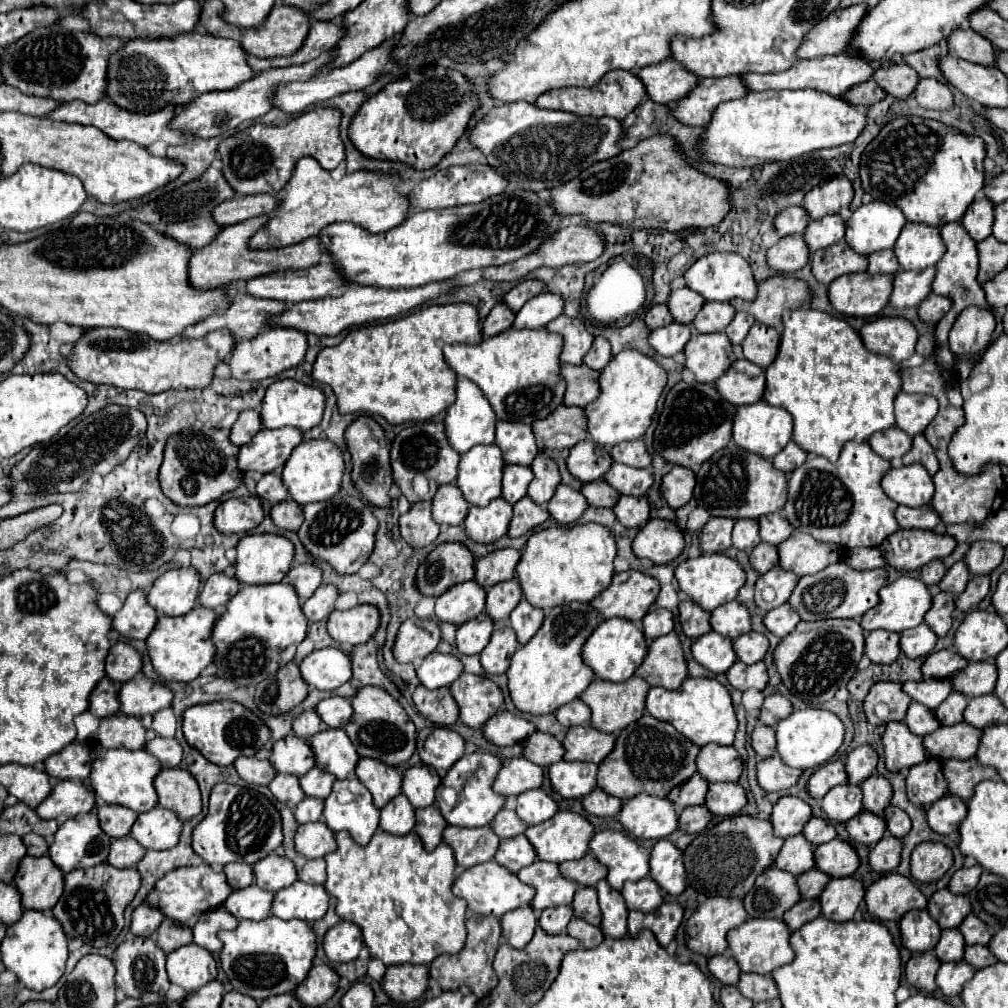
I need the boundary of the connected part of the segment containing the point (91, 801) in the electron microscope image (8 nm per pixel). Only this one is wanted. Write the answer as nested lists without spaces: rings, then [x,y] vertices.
[[[58,781],[46,801],[36,807],[42,819],[70,819],[88,813],[96,805],[94,795],[76,781]]]

